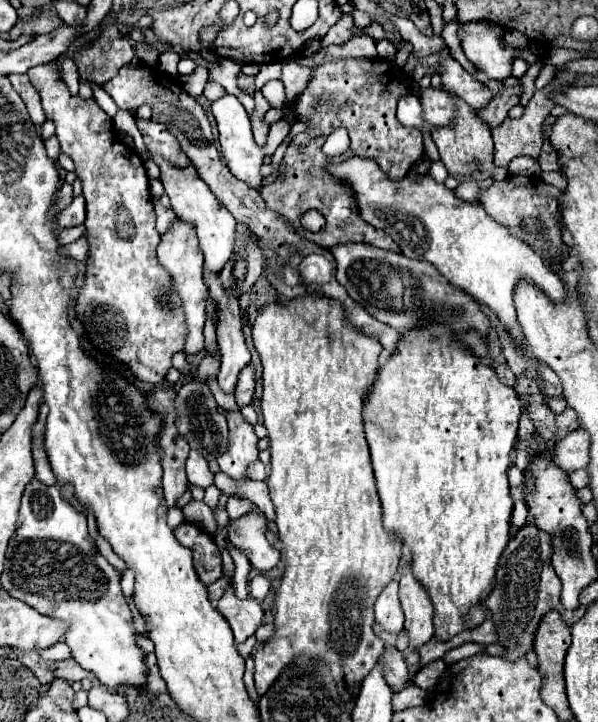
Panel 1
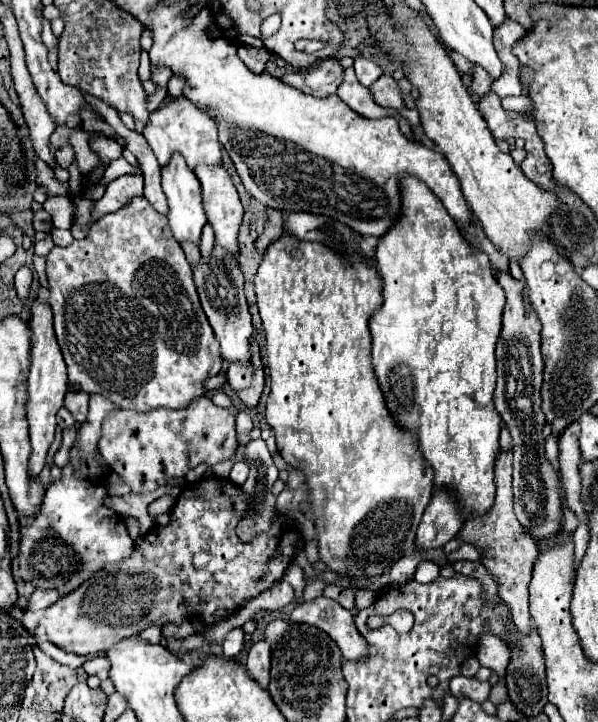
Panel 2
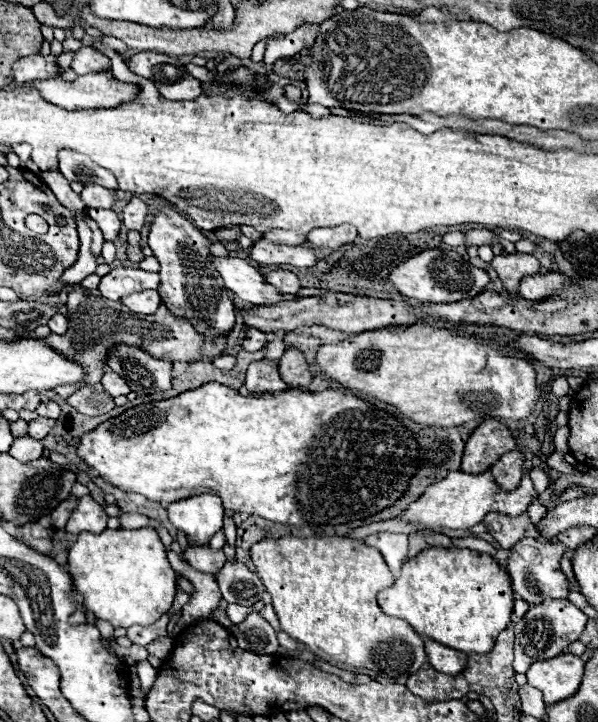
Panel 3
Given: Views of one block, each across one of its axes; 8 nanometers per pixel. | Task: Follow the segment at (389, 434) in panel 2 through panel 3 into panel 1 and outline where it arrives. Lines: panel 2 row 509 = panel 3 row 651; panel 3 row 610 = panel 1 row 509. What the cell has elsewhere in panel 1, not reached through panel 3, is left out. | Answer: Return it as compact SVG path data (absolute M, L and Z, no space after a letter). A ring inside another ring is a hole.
M298 296L298 298L290 300L288 304L280 304L280 302L264 304L258 310L258 318L256 318L254 328L252 328L252 338L254 338L254 346L256 346L260 360L262 360L262 366L264 366L264 374L262 374L262 380L264 380L262 422L266 418L266 428L268 428L268 438L270 438L270 454L272 454L272 474L268 478L268 488L270 488L270 496L272 496L272 502L276 508L278 538L284 546L282 560L286 562L286 572L282 576L282 584L280 584L276 598L274 598L274 602L276 602L274 604L276 632L262 646L258 646L256 656L254 656L256 690L262 696L262 692L266 692L266 688L270 688L270 684L274 684L274 680L280 676L282 668L286 664L290 664L290 660L294 660L296 654L306 654L306 656L318 656L318 658L326 660L326 664L334 672L334 678L338 682L338 690L342 692L342 698L356 700L362 680L374 668L374 664L378 662L378 656L382 654L382 648L384 648L384 642L372 630L374 602L378 600L384 586L396 574L398 564L400 564L400 556L402 556L402 540L398 536L390 534L382 526L382 506L380 506L380 498L378 498L378 490L376 490L376 478L372 472L372 462L370 462L370 452L368 452L368 444L364 438L364 422L362 422L364 396L376 378L378 356L382 352L382 344L374 336L368 336L362 330L358 330L356 326L352 326L346 320L342 304L338 300L332 300L326 296Z

